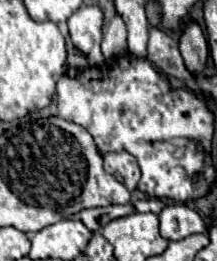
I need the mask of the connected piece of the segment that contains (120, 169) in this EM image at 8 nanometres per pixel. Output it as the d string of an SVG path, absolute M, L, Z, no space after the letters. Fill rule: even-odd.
M109 151L103 155L105 159L105 171L111 173L117 181L121 181L129 191L137 189L137 183L141 179L141 169L137 165L137 159L127 151Z

